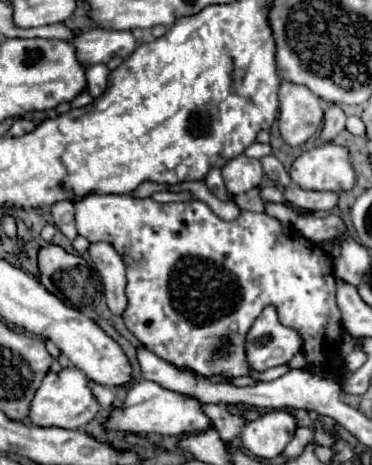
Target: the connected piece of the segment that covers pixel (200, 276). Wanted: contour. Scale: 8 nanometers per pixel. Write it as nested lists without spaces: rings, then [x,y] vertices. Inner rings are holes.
[[[86,195],[86,197],[82,197],[80,201],[76,201],[74,203],[74,209],[78,207],[78,233],[82,235],[82,237],[86,237],[88,241],[106,241],[106,243],[110,243],[118,253],[120,253],[120,257],[124,259],[124,265],[126,265],[126,275],[128,275],[128,285],[126,285],[126,295],[128,295],[128,307],[126,307],[126,311],[124,311],[124,315],[122,315],[122,319],[124,319],[124,323],[126,323],[126,327],[144,343],[144,347],[146,349],[150,349],[152,353],[156,353],[158,357],[162,357],[164,361],[170,361],[170,363],[174,363],[174,365],[178,365],[178,367],[188,367],[188,369],[192,369],[194,373],[198,373],[198,375],[204,375],[204,377],[214,377],[214,375],[220,375],[220,377],[240,377],[240,375],[248,375],[250,373],[250,369],[248,369],[248,363],[244,361],[244,337],[246,337],[246,331],[248,331],[248,327],[252,327],[252,323],[256,321],[256,317],[262,313],[262,309],[266,307],[266,305],[276,305],[278,307],[278,317],[280,317],[280,323],[282,325],[286,325],[286,327],[292,327],[294,331],[298,331],[300,335],[302,335],[302,339],[306,339],[308,343],[306,343],[306,361],[310,361],[310,369],[312,367],[316,367],[316,375],[328,375],[328,377],[332,377],[334,381],[338,381],[340,379],[340,369],[336,369],[334,365],[330,365],[330,361],[334,361],[334,359],[328,359],[330,357],[330,353],[334,353],[336,349],[340,349],[340,345],[342,345],[342,333],[344,333],[344,327],[342,327],[342,321],[340,321],[340,309],[338,309],[338,305],[336,305],[336,283],[334,283],[334,269],[332,269],[332,261],[330,261],[330,257],[328,257],[328,253],[324,253],[318,245],[314,245],[314,243],[310,243],[308,239],[302,239],[302,235],[298,235],[298,233],[294,233],[290,227],[284,227],[284,225],[280,225],[274,217],[270,217],[270,215],[266,215],[266,213],[252,213],[252,211],[242,211],[240,213],[240,217],[238,219],[234,219],[234,221],[224,221],[224,219],[220,219],[220,217],[216,217],[214,213],[212,213],[212,209],[206,205],[206,203],[202,203],[202,201],[172,201],[172,203],[156,203],[154,199],[150,199],[150,197],[146,197],[146,199],[132,199],[130,195]]]

